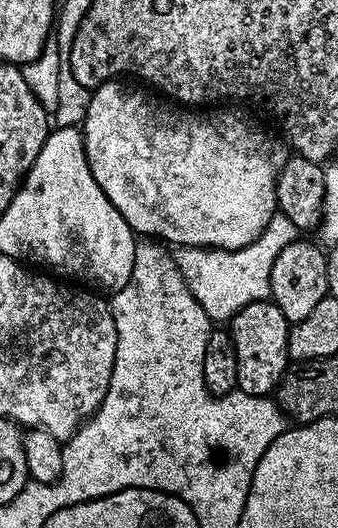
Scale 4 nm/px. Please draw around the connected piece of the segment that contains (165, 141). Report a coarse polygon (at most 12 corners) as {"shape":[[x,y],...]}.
{"shape":[[91,90],[93,180],[139,236],[236,250],[288,147],[247,118]]}

